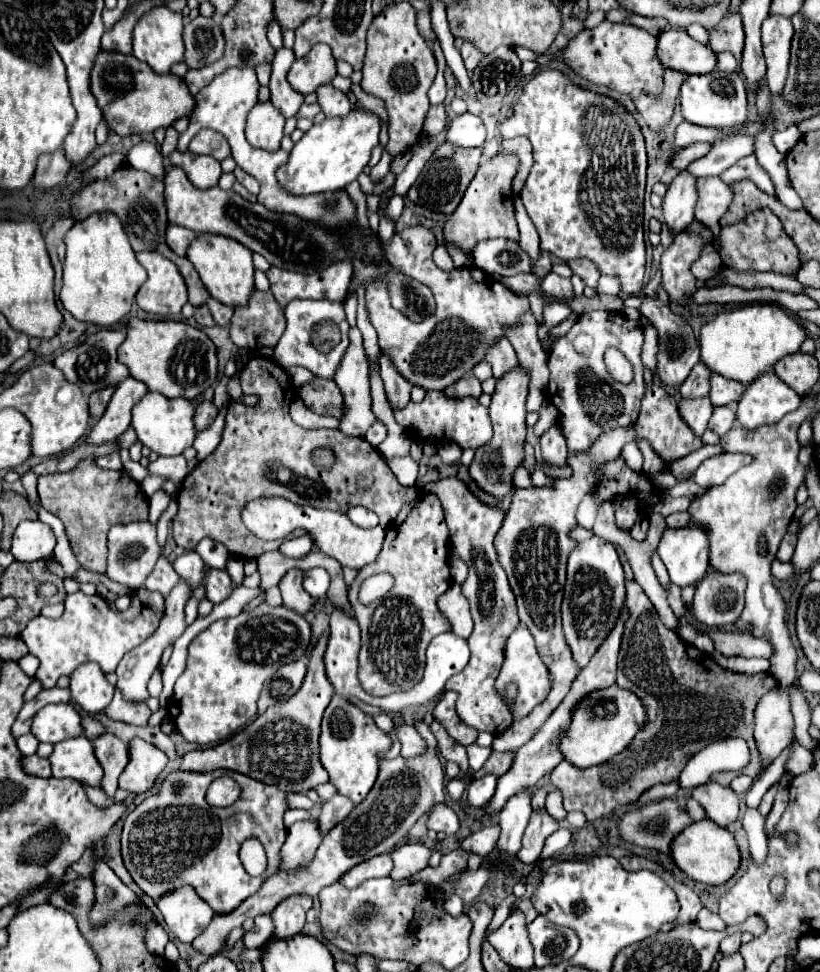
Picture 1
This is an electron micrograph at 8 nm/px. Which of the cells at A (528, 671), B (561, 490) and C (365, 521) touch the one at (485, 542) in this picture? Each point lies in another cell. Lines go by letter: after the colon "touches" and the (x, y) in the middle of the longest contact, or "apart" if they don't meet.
A: touches (498, 674)
B: touches (504, 570)
C: apart

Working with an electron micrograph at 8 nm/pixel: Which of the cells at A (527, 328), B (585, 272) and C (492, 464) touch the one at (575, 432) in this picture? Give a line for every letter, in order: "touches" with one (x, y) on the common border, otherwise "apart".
A: touches (548, 376)
B: apart
C: apart

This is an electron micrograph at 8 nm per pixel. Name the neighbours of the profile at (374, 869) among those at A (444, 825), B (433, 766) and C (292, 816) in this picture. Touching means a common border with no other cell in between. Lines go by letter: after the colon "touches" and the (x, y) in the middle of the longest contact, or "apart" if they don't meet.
A: apart
B: touches (362, 862)
C: apart

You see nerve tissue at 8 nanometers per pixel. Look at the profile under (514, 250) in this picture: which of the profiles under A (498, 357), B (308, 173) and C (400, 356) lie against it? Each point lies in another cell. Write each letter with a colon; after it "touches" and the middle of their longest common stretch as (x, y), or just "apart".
A: apart
B: apart
C: touches (483, 270)

